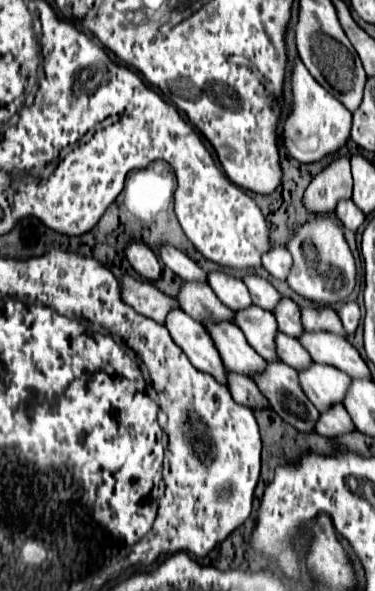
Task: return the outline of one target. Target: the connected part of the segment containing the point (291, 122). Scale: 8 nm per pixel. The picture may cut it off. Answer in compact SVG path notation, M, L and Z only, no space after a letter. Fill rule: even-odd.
M294 54L290 62L292 62L292 76L290 76L292 102L290 102L286 116L282 116L280 120L282 144L290 158L298 162L316 162L346 144L346 140L350 138L352 114L338 98L330 96L330 92L326 92L314 80L314 76L306 70L298 54Z

